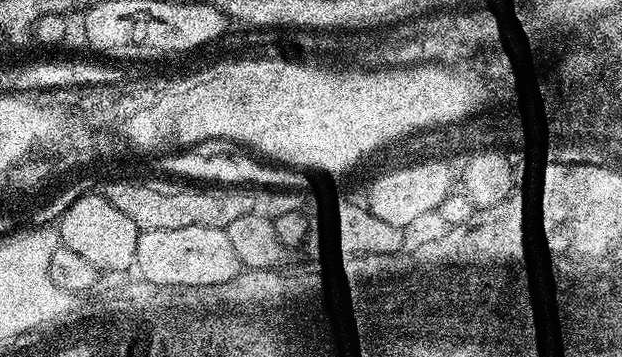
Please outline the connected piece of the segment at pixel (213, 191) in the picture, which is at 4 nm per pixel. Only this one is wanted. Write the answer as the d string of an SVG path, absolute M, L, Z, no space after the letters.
M174 178L162 179L166 180L111 179L101 185L100 194L120 214L128 214L139 230L184 230L184 226L226 229L236 218L251 215L257 206L255 189L250 186L199 186Z

